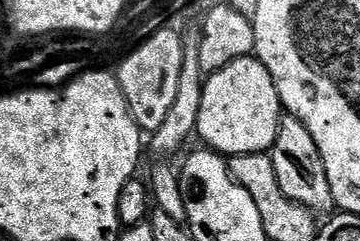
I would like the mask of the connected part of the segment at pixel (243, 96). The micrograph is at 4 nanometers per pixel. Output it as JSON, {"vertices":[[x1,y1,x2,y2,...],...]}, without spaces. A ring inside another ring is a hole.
{"vertices":[[254,55,242,57,233,63,229,63,229,67,221,67,221,71,210,74,204,80,203,91,196,130,197,137,203,140,200,142,206,148,227,157,245,155,246,153,265,153,270,150,272,143,277,139,281,120,281,106,277,87,273,83,269,71,265,71,265,67,259,62,258,57]]}

